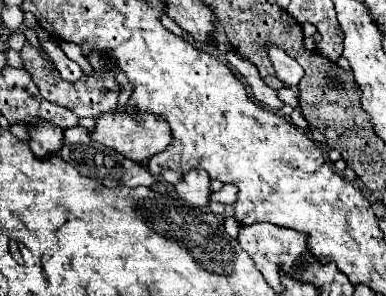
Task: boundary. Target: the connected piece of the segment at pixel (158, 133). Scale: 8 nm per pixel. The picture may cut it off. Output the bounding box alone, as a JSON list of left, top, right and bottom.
[92,113,172,163]

